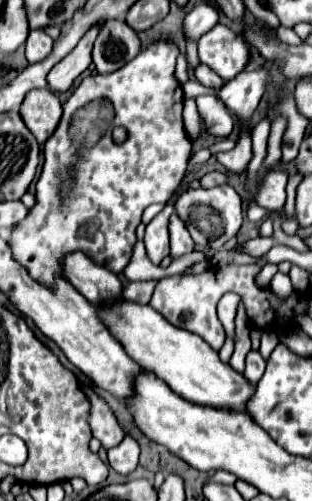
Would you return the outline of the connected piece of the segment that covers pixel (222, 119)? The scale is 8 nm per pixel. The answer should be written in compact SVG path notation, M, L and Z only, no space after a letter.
M217 94L199 96L197 98L197 110L199 110L203 130L209 136L227 138L233 132L233 128L235 128L233 114L229 112L229 108L225 108L225 104L221 102L221 98Z

